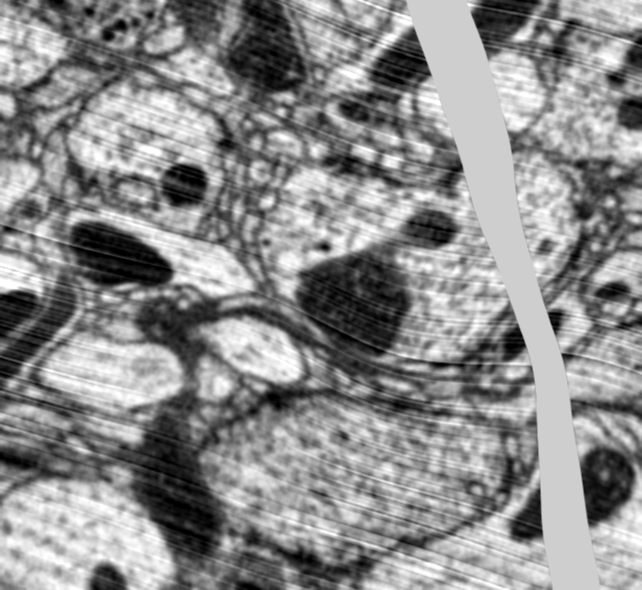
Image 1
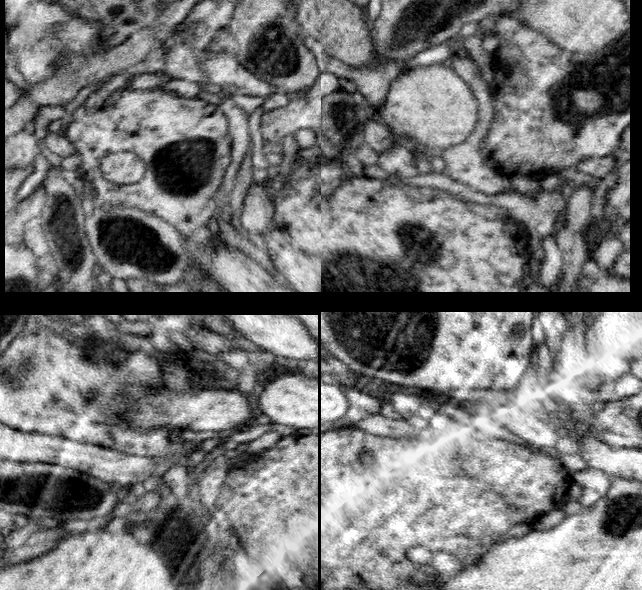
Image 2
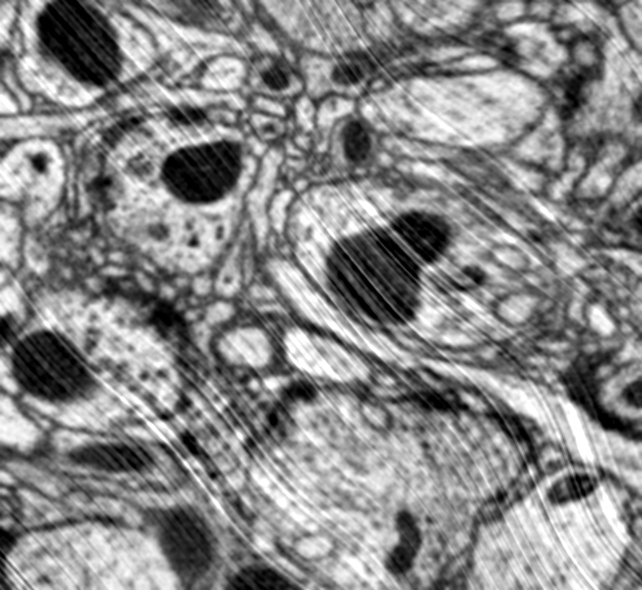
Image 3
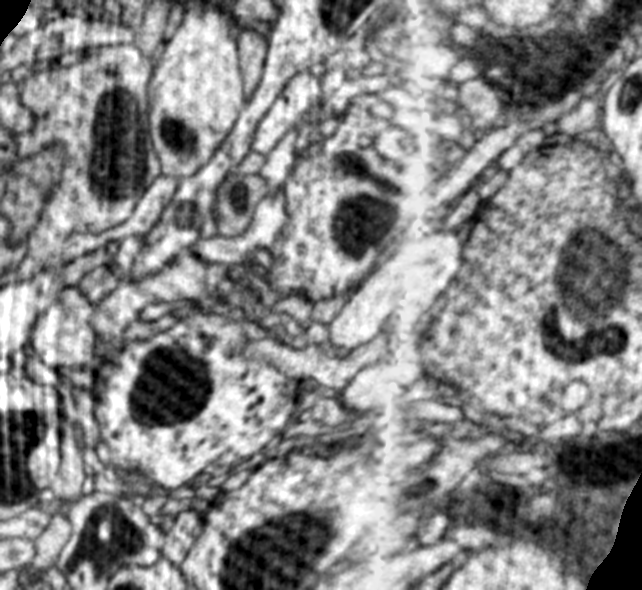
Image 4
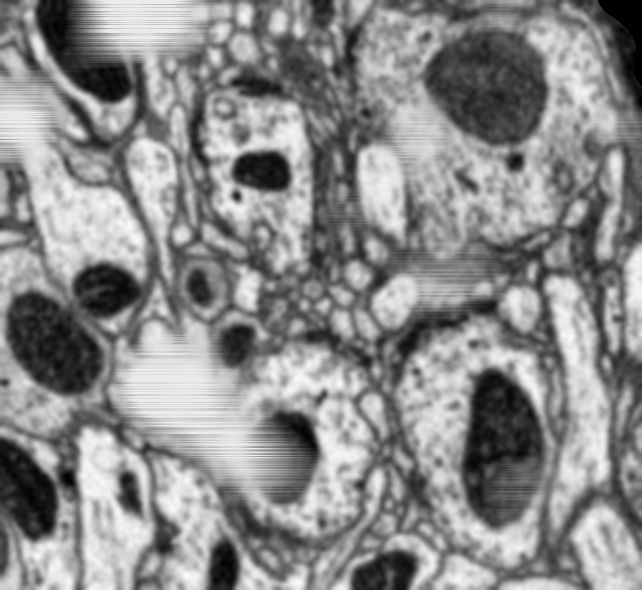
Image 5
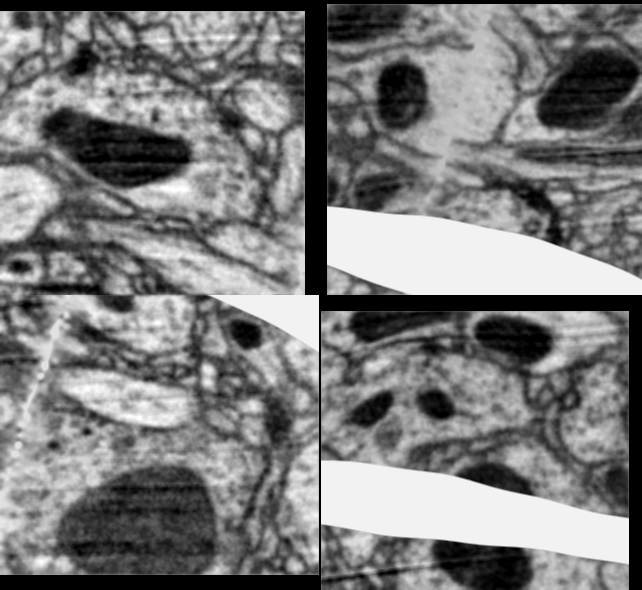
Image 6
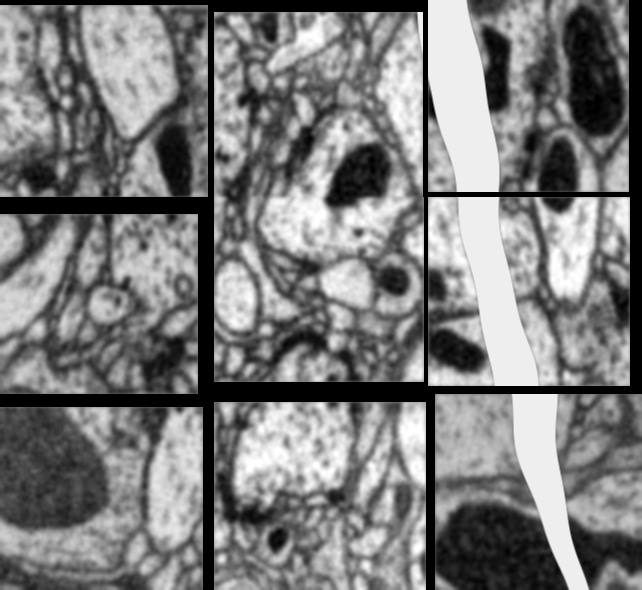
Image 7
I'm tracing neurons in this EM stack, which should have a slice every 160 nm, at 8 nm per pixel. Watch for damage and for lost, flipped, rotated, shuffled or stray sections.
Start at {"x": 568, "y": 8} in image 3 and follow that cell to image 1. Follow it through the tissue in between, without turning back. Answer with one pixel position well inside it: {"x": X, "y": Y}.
{"x": 621, "y": 99}

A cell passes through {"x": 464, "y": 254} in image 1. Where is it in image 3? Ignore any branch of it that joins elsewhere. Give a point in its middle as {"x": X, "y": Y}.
{"x": 359, "y": 244}

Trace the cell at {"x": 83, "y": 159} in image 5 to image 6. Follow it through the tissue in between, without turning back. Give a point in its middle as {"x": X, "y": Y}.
{"x": 508, "y": 23}

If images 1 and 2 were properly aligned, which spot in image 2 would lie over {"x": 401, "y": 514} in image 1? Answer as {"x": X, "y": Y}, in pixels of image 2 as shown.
{"x": 407, "y": 519}

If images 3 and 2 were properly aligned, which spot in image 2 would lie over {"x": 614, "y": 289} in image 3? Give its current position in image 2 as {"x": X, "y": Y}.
{"x": 589, "y": 320}

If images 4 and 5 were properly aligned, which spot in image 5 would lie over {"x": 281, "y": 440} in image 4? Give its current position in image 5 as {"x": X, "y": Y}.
{"x": 392, "y": 401}

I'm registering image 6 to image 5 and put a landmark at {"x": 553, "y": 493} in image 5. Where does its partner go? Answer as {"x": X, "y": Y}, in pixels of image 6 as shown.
{"x": 24, "y": 182}

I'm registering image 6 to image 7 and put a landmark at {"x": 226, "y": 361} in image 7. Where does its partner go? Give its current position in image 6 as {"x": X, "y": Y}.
{"x": 65, "y": 363}

